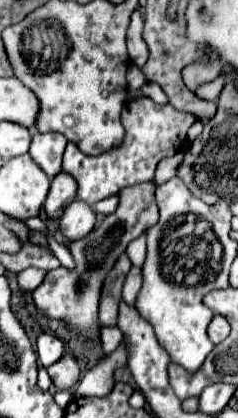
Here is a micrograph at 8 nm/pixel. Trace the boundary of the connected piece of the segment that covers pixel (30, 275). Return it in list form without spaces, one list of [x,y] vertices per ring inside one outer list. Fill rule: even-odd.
[[[29,267],[17,275],[17,281],[19,281],[19,287],[25,291],[25,289],[37,289],[41,285],[43,277],[45,277],[45,271]]]

